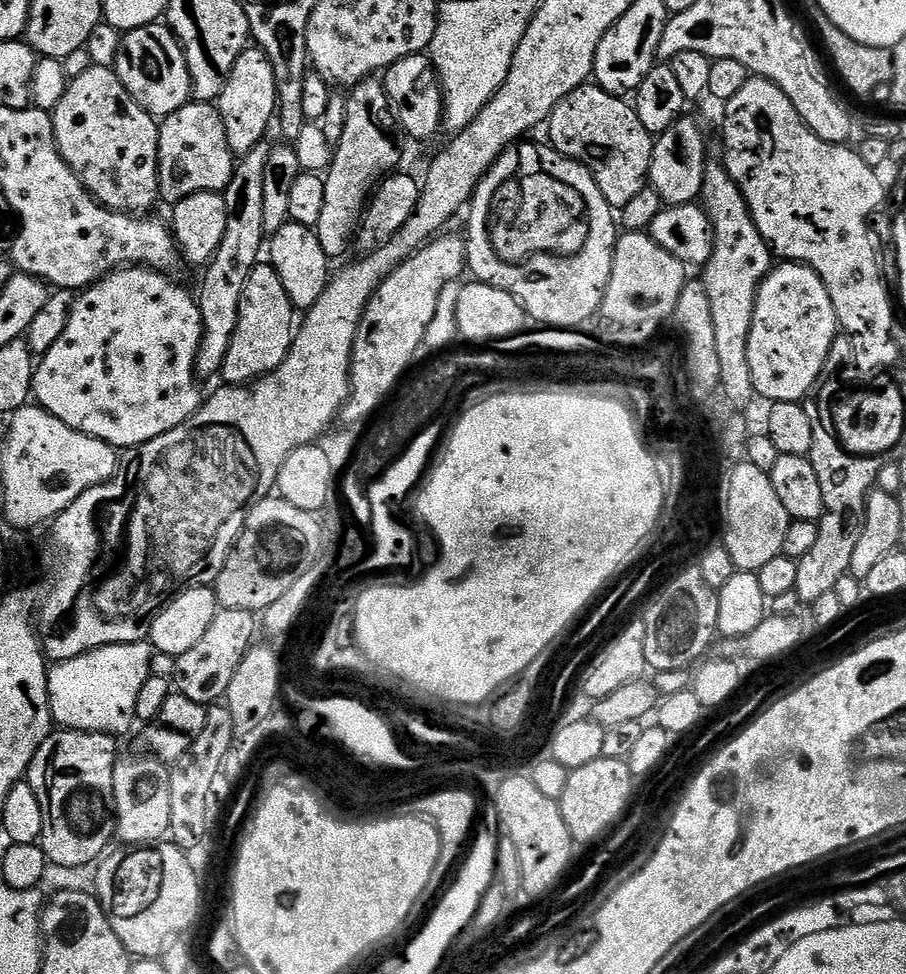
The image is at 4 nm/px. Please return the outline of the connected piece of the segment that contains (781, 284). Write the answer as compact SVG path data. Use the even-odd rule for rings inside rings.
M777 263L756 291L748 335L750 378L754 378L756 396L777 404L803 401L823 377L824 363L837 335L834 302L830 302L818 273L804 264Z

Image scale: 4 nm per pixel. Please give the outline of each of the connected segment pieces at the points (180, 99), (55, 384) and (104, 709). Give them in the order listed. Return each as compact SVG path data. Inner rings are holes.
M167 23L147 24L123 33L115 66L122 86L150 115L163 118L192 100L192 79L186 66L184 47Z
M125 266L109 272L89 288L83 289L77 295L74 306L70 310L70 322L66 322L66 330L62 330L62 338L58 338L58 342L54 342L54 346L50 346L48 353L39 357L35 365L32 373L32 396L35 403L45 408L50 414L54 414L54 418L66 422L66 426L111 444L117 450L123 450L123 448L135 450L140 445L174 430L174 426L182 426L182 422L189 420L200 409L202 403L199 388L201 385L198 383L196 374L196 355L198 346L202 342L204 327L197 297L193 293L191 296L182 285L175 284L172 279L171 275L155 272L152 268Z
M139 640L133 644L115 644L102 646L82 654L78 658L70 658L53 663L48 670L48 693L50 694L50 710L52 719L61 729L73 728L79 732L106 732L121 734L136 720L138 693L146 686L152 675L151 643Z

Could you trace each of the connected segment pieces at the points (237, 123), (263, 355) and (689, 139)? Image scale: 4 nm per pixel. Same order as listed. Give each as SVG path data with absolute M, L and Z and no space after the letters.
M245 48L238 62L234 62L234 70L230 70L230 78L222 90L218 107L222 126L226 126L226 142L230 142L233 156L242 157L254 150L254 146L265 143L264 135L277 119L278 105L274 66L270 66L270 58L266 58L266 54L260 48Z
M257 262L250 270L250 278L246 278L246 286L242 290L242 302L238 310L238 326L232 335L230 350L226 350L226 362L222 362L219 375L224 376L223 383L231 386L234 384L251 384L253 380L270 374L288 356L292 349L294 335L294 309L290 302L290 294L286 294L286 286L282 286L282 278L272 269L271 263Z
M685 114L662 135L655 137L648 171L648 183L665 205L690 204L699 201L704 189L704 171L707 168L708 144L704 132L691 114Z

